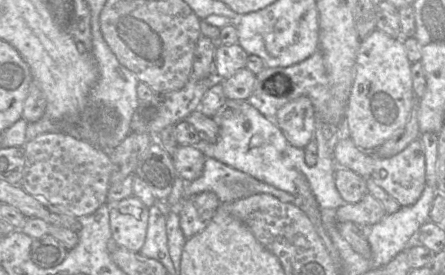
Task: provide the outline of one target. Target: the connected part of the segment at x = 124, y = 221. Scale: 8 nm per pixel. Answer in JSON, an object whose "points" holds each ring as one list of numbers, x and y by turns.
{"points":[[134,195,117,202,107,204,110,206,109,220,113,241,132,252,139,252,146,238,149,208]]}

